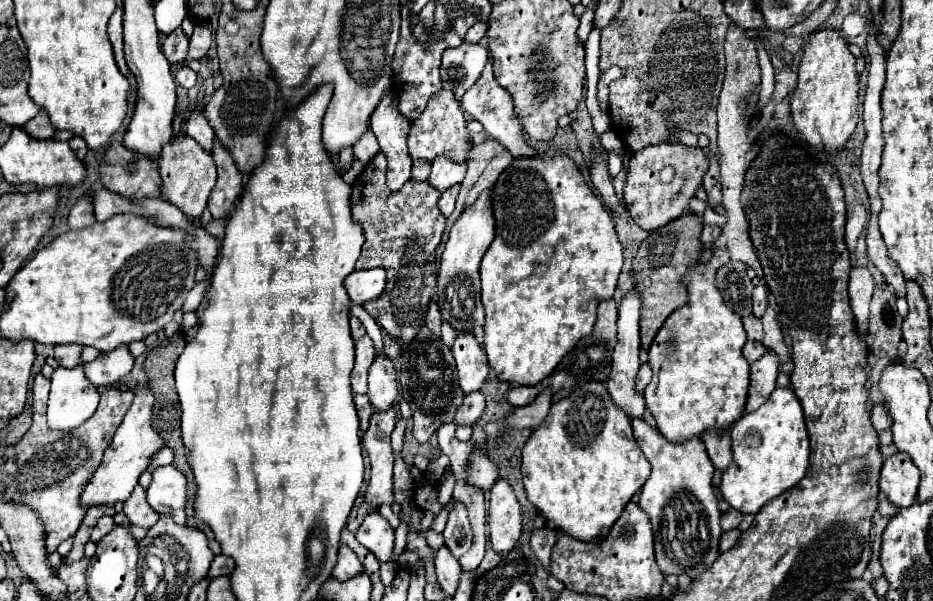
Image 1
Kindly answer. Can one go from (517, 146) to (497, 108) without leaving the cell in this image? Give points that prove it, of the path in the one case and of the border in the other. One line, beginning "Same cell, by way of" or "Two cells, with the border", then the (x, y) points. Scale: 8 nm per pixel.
Same cell, by way of (501, 128)

